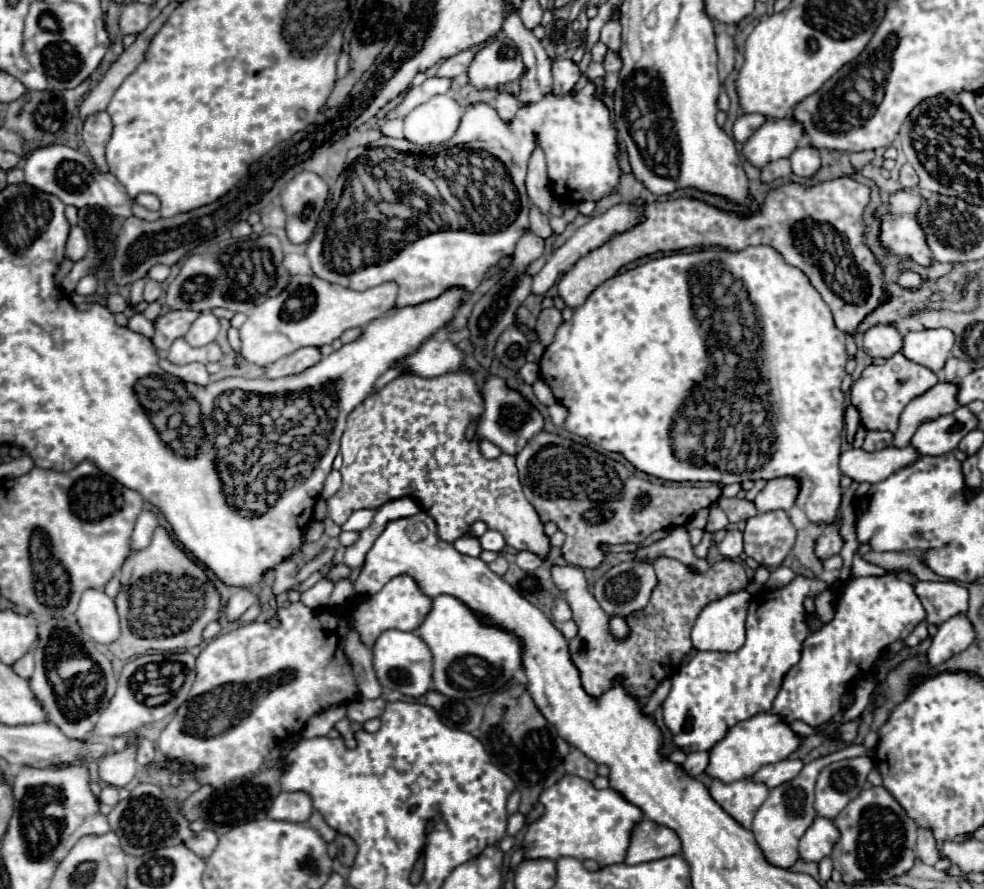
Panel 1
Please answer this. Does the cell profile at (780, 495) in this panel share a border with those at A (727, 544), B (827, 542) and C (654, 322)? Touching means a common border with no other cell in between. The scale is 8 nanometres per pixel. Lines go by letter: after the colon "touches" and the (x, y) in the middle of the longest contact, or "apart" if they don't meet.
A: apart
B: apart
C: touches (794, 477)

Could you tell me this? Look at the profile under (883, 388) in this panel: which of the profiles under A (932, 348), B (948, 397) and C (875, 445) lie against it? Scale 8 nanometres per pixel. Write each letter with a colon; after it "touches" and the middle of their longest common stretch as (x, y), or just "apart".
A: touches (917, 363)
B: touches (910, 401)
C: touches (880, 431)

